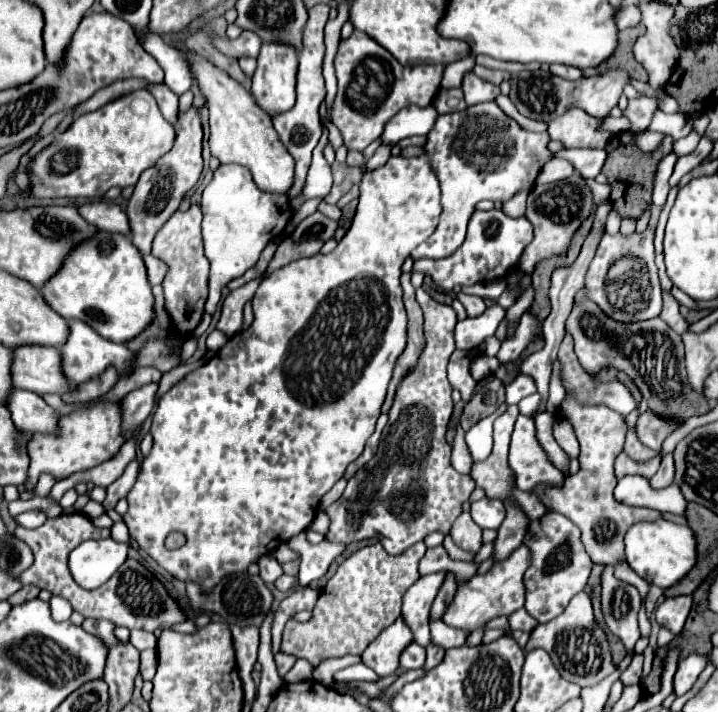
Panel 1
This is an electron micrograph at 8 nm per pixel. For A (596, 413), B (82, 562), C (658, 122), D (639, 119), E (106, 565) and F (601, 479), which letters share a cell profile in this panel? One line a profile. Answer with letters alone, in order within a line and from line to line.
A F
B E
C
D

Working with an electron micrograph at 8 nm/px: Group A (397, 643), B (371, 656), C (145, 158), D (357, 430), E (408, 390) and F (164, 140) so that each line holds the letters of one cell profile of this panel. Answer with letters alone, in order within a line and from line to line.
A B
C F
D
E

